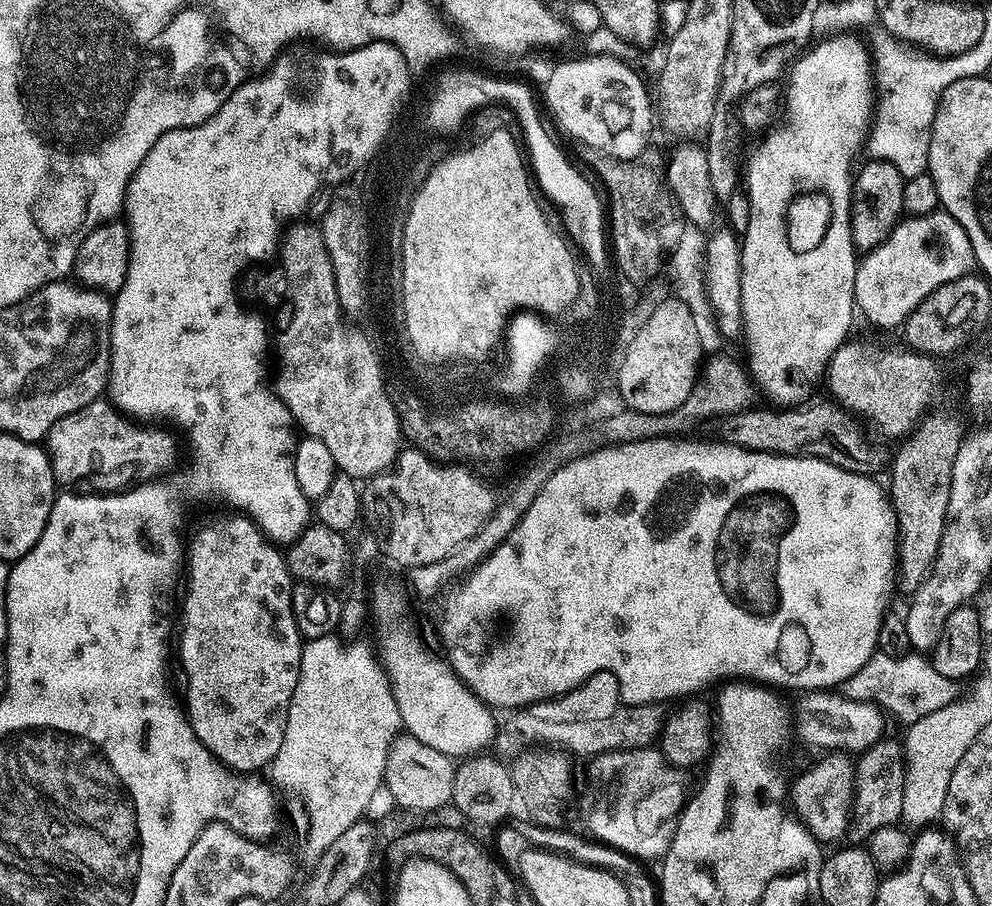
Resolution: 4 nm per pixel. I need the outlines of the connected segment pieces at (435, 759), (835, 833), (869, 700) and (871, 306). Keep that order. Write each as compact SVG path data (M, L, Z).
M405 735L391 748L386 760L383 785L392 793L399 809L421 814L451 803L455 777L456 766L451 757L418 742L413 736Z
M832 750L801 774L790 788L790 800L795 813L821 845L828 846L843 838L854 824L854 797L856 794L856 765L851 755Z
M877 650L847 682L842 685L842 696L846 700L857 700L862 704L872 704L883 710L889 717L897 716L904 726L913 724L918 718L926 718L926 714L934 714L934 710L942 710L942 706L950 706L961 699L961 685L955 680L938 674L936 667L923 655L911 654L912 656L891 656L884 650Z
M937 210L924 216L905 217L878 247L865 253L859 261L855 272L857 311L880 328L897 329L934 290L946 282L969 275L975 269L975 265L973 247L970 246L965 230L948 212Z

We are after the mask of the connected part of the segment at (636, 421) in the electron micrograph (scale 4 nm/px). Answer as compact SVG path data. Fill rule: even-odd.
M713 355L709 359L711 361L705 363L702 377L692 389L690 398L674 412L668 412L666 415L646 415L629 408L613 411L604 422L607 438L616 444L664 438L675 435L672 433L682 431L692 422L706 420L714 416L716 416L715 418L723 418L741 412L745 408L753 407L757 400L755 400L756 394L749 376L734 359L724 355Z

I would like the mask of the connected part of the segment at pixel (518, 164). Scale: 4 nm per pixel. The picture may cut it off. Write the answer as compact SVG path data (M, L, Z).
M496 130L472 144L469 148L464 148L461 152L456 152L453 156L437 159L432 165L432 171L427 178L421 182L411 199L408 213L404 222L404 249L401 294L403 296L404 308L408 311L409 328L412 330L412 338L416 341L416 348L424 353L424 356L456 356L456 353L475 354L481 349L485 349L501 328L508 328L508 319L512 315L519 313L525 305L545 308L546 314L554 315L554 310L559 310L561 314L567 313L567 308L576 300L576 295L580 292L580 276L576 273L576 260L572 257L569 241L563 235L556 236L550 221L544 217L544 212L540 209L540 204L536 201L537 193L534 191L533 181L530 179L529 169L526 167L526 156L516 145L516 140L510 133L504 130Z

